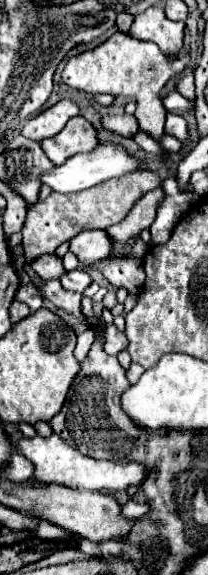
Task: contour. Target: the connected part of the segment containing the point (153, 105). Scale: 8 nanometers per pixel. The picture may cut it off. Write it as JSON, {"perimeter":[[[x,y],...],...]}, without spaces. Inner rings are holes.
{"perimeter":[[[124,32],[112,34],[104,44],[86,50],[78,56],[72,56],[62,72],[62,80],[76,90],[88,92],[88,94],[112,94],[112,96],[130,96],[136,100],[136,118],[140,124],[140,130],[150,132],[152,136],[164,134],[164,118],[166,108],[160,98],[160,90],[168,82],[170,76],[174,76],[178,70],[182,72],[190,62],[189,55],[176,58],[172,64],[164,58],[160,48],[152,42],[140,42]]]}

